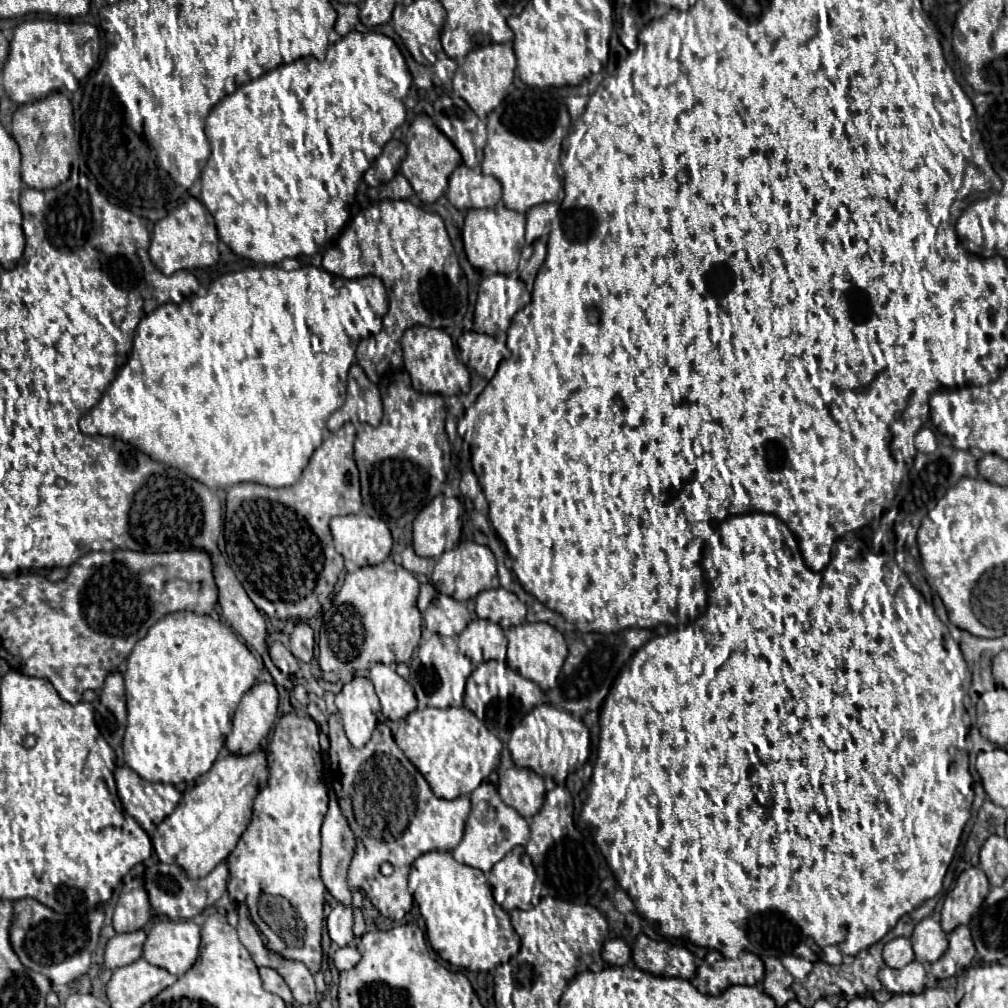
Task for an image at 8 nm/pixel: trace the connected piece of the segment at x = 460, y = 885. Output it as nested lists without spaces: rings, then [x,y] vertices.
[[[430,851],[414,861],[410,877],[420,877],[414,901],[424,917],[430,947],[444,961],[468,971],[490,971],[518,953],[520,937],[516,935],[509,913],[496,904],[480,869],[454,861],[452,853]]]

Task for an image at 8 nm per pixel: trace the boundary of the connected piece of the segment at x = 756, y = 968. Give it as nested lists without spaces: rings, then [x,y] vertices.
[[[710,950],[702,965],[692,983],[708,995],[720,995],[732,985],[756,985],[764,979],[762,959],[748,951],[742,951],[738,959],[726,959],[718,951]]]

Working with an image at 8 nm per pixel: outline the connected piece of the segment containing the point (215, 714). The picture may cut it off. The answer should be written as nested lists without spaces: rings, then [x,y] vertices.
[[[190,611],[170,613],[160,619],[148,635],[136,643],[126,661],[127,727],[124,761],[150,783],[188,783],[204,775],[216,761],[224,739],[232,729],[232,715],[242,695],[256,683],[260,667],[256,657],[224,623],[210,615]]]

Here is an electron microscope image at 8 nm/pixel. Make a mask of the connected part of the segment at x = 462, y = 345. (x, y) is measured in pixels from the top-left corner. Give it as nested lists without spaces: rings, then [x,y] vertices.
[[[467,331],[457,340],[459,359],[484,379],[492,379],[500,362],[510,357],[510,349],[490,335]]]

